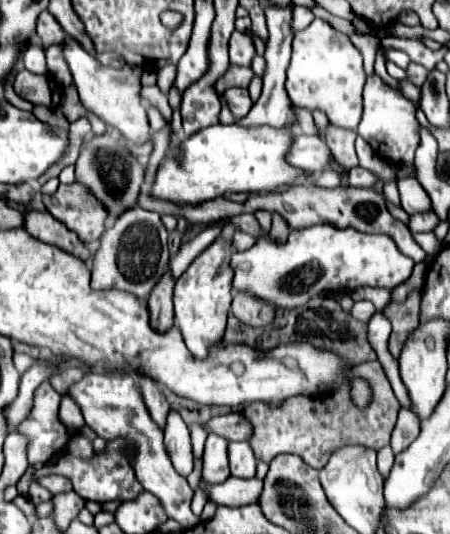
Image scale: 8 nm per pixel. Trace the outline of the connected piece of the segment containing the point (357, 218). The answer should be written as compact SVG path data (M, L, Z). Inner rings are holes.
M293 186L285 192L277 192L277 194L253 194L251 198L247 198L243 204L239 206L247 206L247 208L263 208L269 210L271 214L277 212L285 218L285 222L289 224L289 228L307 228L313 224L331 224L335 228L355 228L359 232L367 232L367 234L387 234L389 238L393 238L393 242L397 244L397 248L413 258L415 262L423 262L425 260L425 252L423 248L413 240L411 230L399 222L397 218L393 218L385 206L385 196L373 192L371 188L317 188L317 186Z

